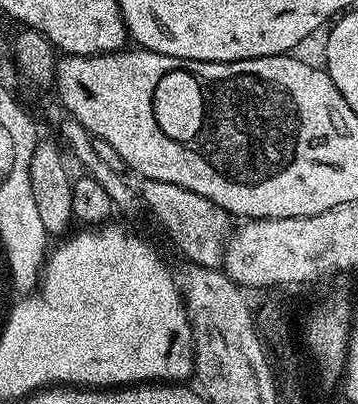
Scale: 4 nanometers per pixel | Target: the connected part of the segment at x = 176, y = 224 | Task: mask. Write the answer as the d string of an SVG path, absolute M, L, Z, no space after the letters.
M143 179L137 190L144 208L151 210L151 215L167 230L167 235L173 242L179 243L179 251L192 264L199 267L218 268L223 261L223 253L227 246L227 237L233 230L232 216L222 211L213 201L201 197L201 193L189 193L189 189L181 189L181 185L169 185L169 181L153 181Z

